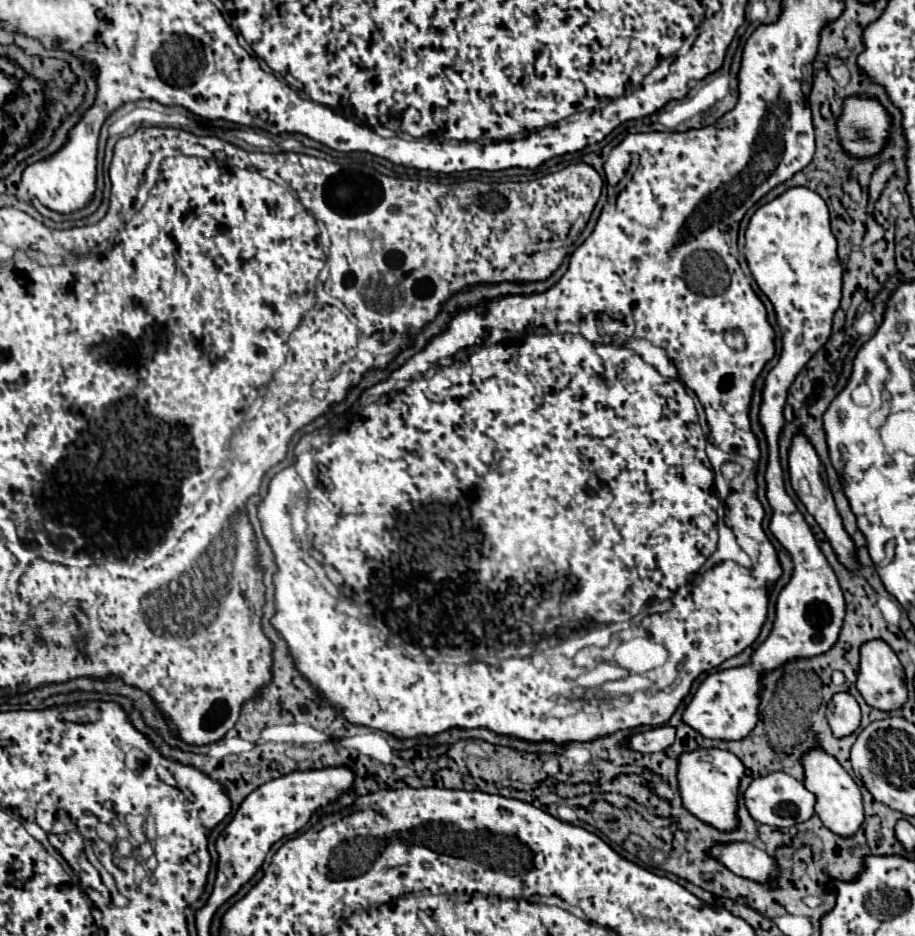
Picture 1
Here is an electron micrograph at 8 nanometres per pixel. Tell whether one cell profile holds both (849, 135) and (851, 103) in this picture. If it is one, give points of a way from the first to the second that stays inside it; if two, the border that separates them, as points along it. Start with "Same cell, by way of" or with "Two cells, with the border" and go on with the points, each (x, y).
Same cell, by way of (847, 119)

